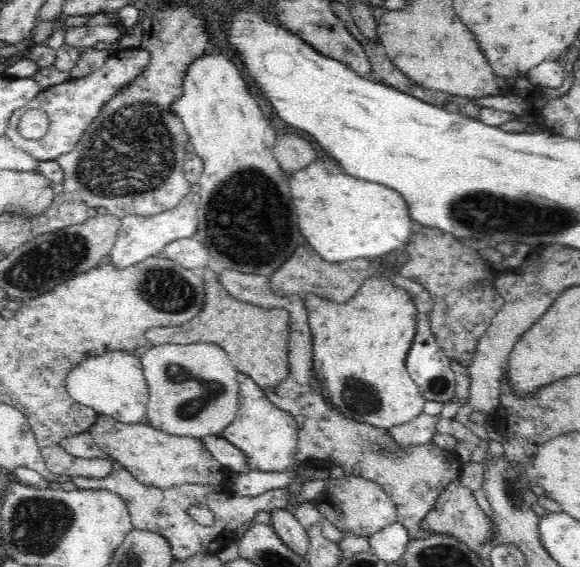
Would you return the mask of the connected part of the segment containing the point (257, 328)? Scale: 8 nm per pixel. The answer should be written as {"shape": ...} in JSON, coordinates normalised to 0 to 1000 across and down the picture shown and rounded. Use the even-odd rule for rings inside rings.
{"shape":[[[355,471],[345,478],[355,508],[355,536],[343,557],[312,575],[259,578],[252,586],[255,607],[328,607],[364,603],[381,610],[407,642],[407,653],[424,660],[452,686],[479,681],[497,663],[498,605],[505,584],[498,580],[500,552],[490,543],[459,547],[402,526],[376,496],[376,483]]]}

